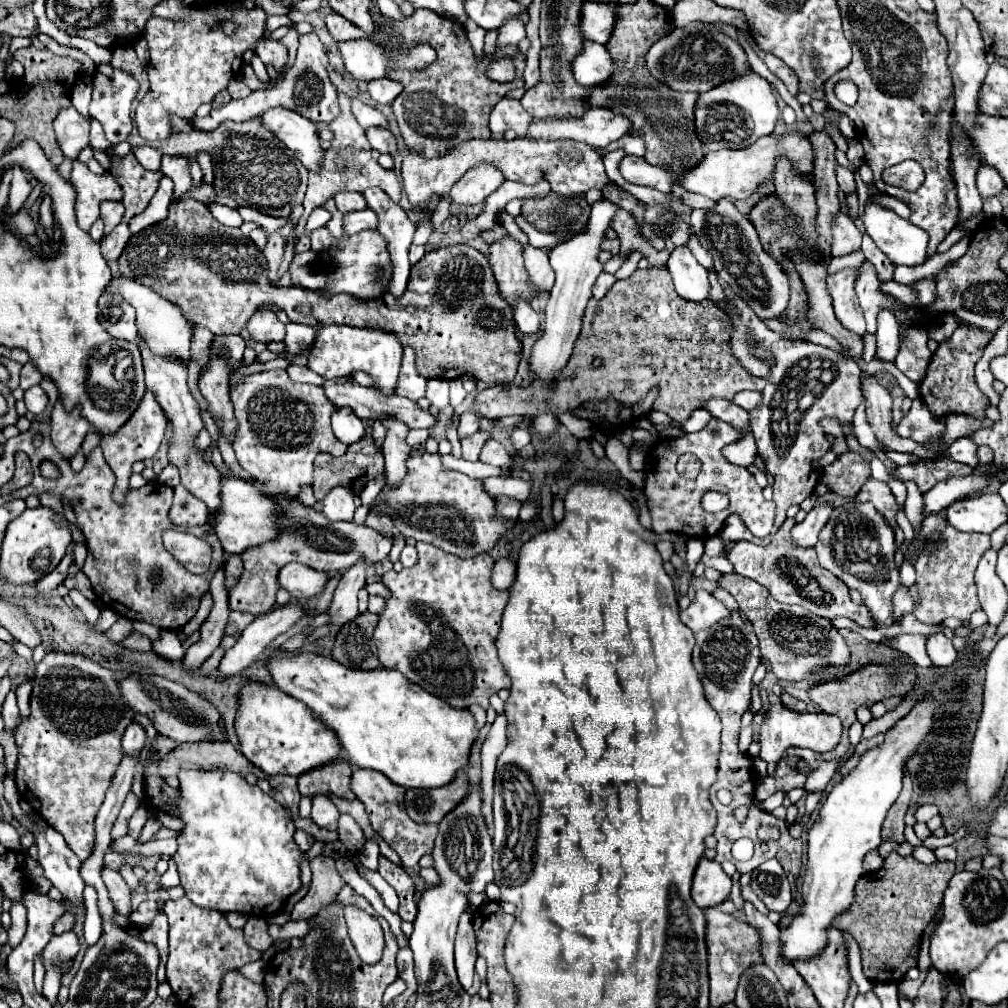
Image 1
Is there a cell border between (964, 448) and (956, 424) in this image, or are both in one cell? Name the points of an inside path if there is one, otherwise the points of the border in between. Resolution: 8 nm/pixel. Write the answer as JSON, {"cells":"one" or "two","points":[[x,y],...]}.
{"cells":"two","points":[[945,446],[948,444],[953,444],[954,440],[972,438]]}

